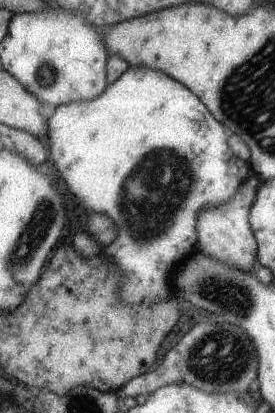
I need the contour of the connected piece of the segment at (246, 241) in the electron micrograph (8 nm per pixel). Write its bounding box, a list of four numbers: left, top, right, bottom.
[197,174,259,271]

